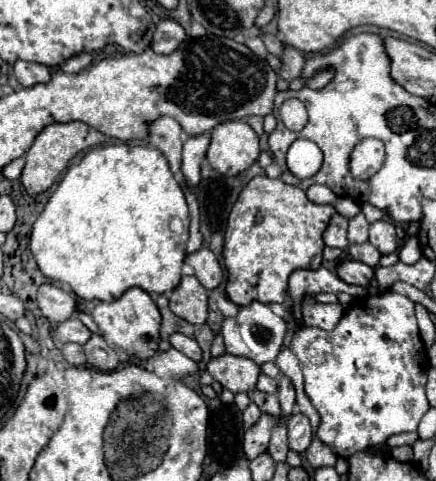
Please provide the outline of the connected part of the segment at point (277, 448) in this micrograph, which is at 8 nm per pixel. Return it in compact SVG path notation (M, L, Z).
M278 424L272 430L272 440L268 446L268 454L274 458L274 462L284 462L288 454L288 438L286 438L286 426Z

